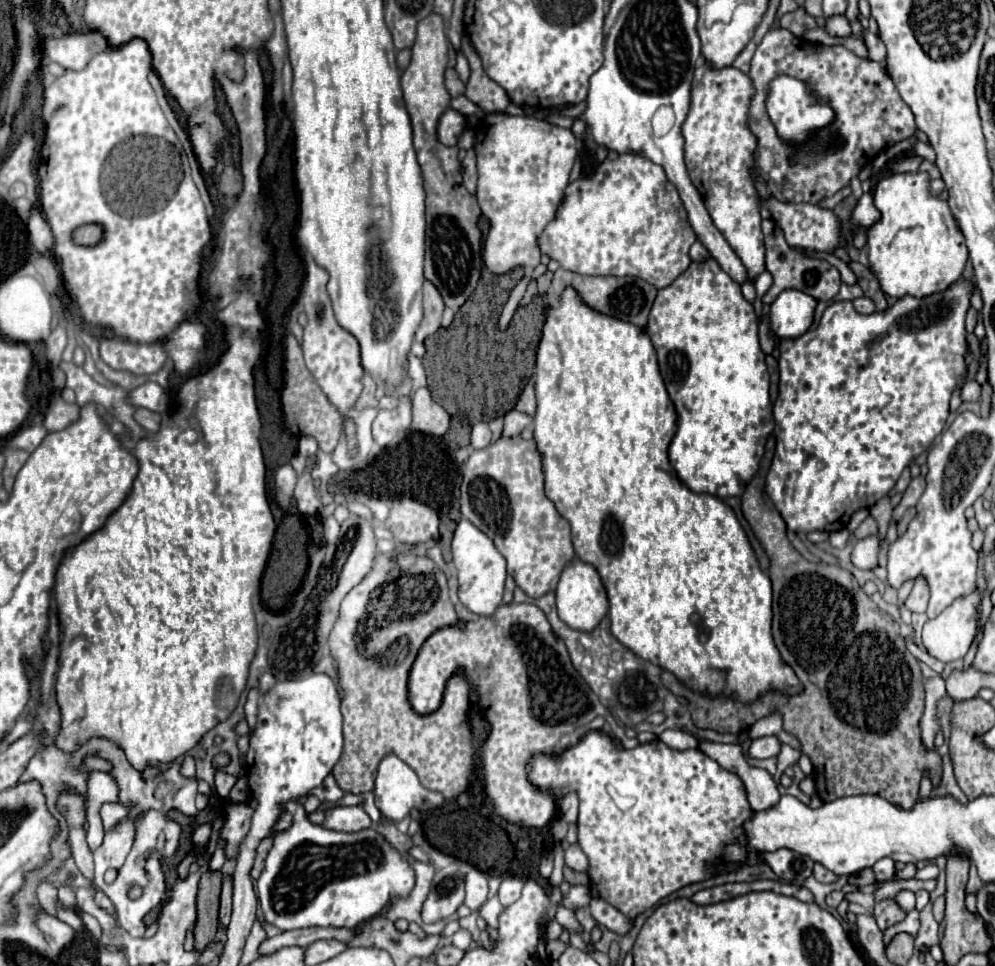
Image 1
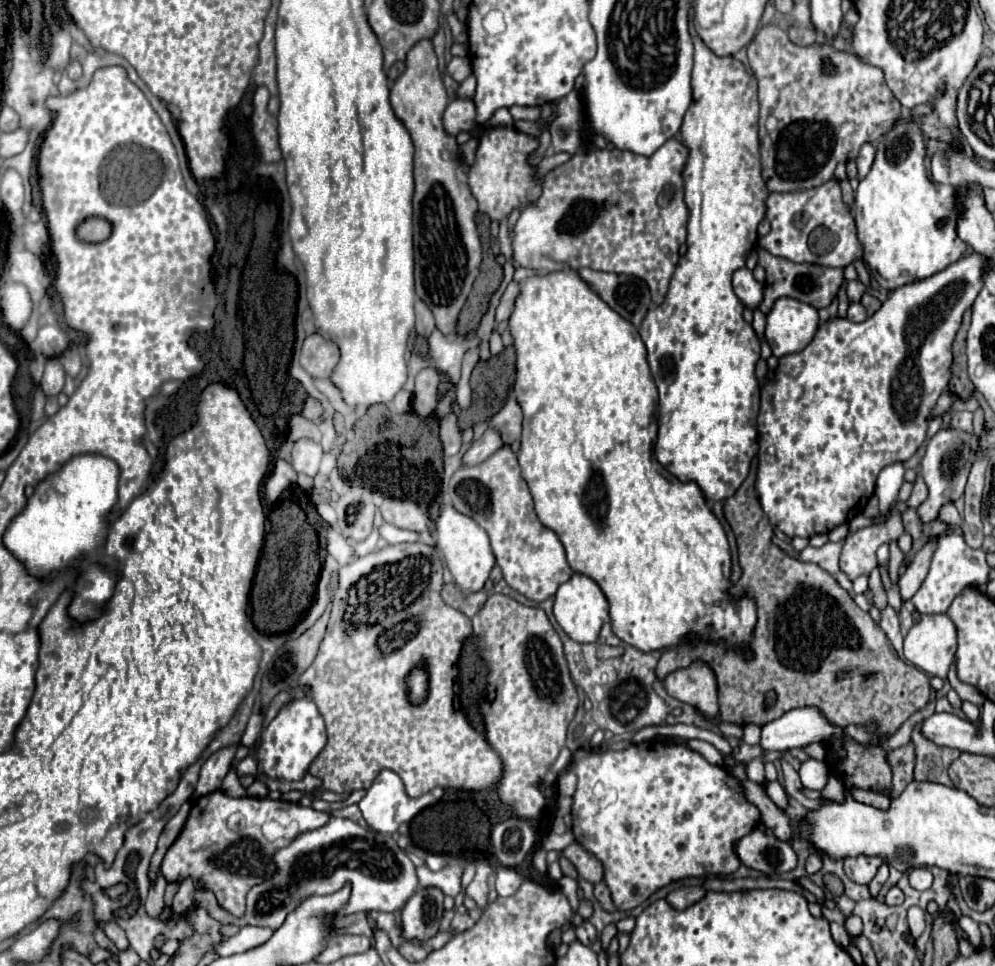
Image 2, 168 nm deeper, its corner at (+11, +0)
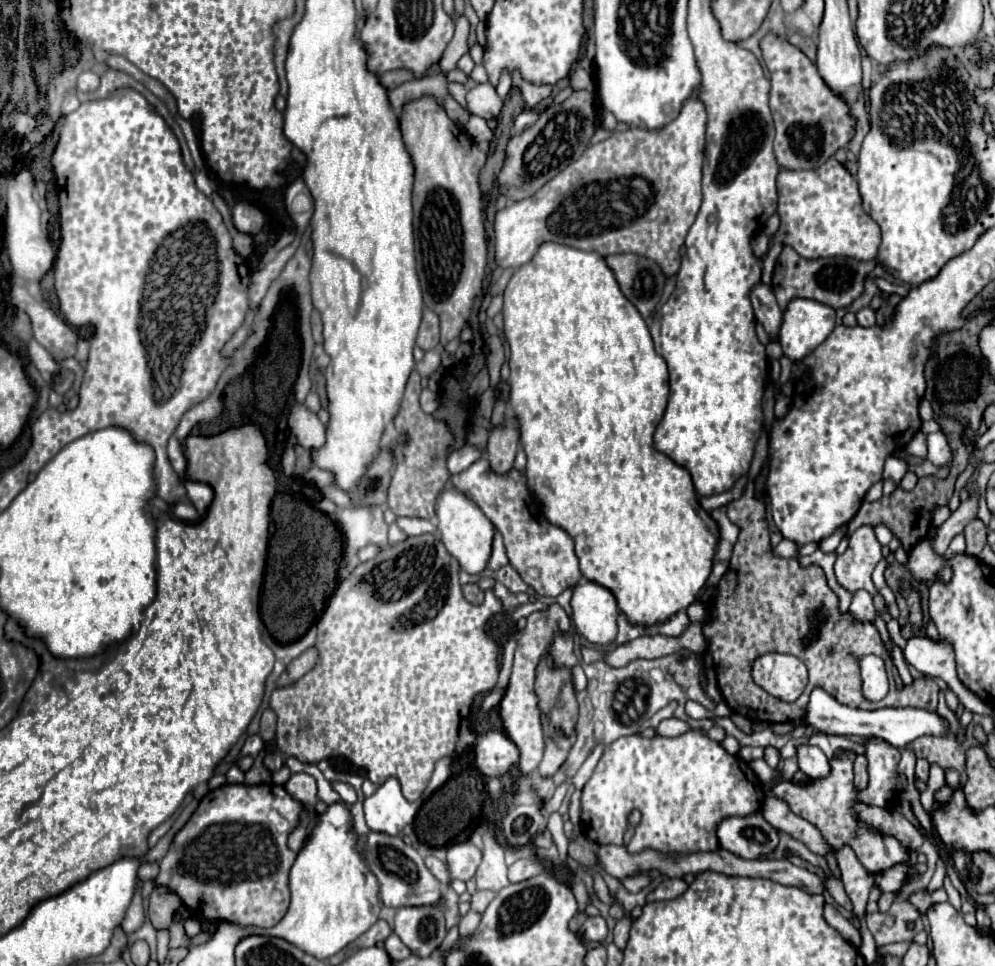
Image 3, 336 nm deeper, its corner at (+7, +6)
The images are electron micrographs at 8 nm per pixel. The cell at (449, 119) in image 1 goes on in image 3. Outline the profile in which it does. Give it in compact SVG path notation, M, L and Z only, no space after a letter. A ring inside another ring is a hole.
M478 84L466 94L466 110L474 116L480 116L484 120L498 118L502 110L502 100L496 94L496 88L492 84Z

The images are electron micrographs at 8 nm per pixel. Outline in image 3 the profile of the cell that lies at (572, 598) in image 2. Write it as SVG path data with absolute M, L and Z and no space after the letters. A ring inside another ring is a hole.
M582 578L572 590L570 606L574 626L588 642L598 646L610 646L614 642L618 606L608 588Z

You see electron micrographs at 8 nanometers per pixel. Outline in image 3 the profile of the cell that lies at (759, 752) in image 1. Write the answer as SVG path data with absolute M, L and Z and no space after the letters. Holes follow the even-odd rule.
M822 688L812 690L810 700L806 704L806 712L802 718L770 724L772 732L778 736L792 734L800 726L808 726L814 732L824 732L824 734L838 734L838 736L852 734L852 736L860 736L860 738L882 738L892 746L904 746L920 736L944 736L944 734L948 734L948 728L950 728L948 720L942 718L938 712L930 712L924 708L880 708L880 710L850 708L846 704L836 702L836 698L826 694Z

